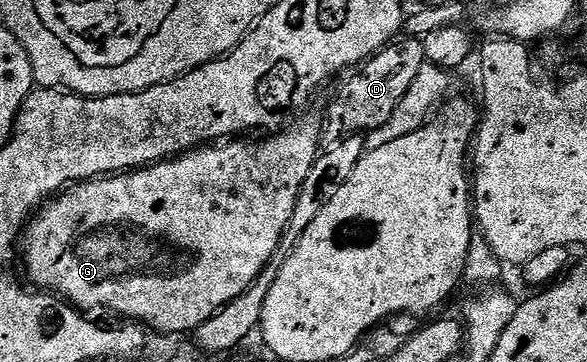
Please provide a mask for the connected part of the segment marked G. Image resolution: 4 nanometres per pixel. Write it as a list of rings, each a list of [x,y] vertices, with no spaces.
[[[303,117],[296,125],[288,124],[282,131],[272,132],[264,141],[251,141],[255,139],[224,139],[218,143],[208,143],[198,149],[192,149],[185,153],[180,153],[177,157],[172,157],[166,161],[156,161],[154,165],[145,165],[142,169],[133,169],[125,173],[117,173],[105,177],[97,177],[93,181],[81,181],[72,184],[70,187],[62,190],[58,195],[46,200],[39,206],[37,212],[27,222],[21,234],[21,246],[23,245],[23,253],[21,249],[21,261],[23,257],[23,265],[27,268],[27,273],[31,276],[30,284],[38,287],[40,290],[48,293],[54,293],[63,298],[64,301],[75,306],[80,311],[91,311],[87,309],[112,309],[115,313],[120,313],[120,318],[126,319],[131,323],[138,323],[148,330],[156,329],[159,333],[187,333],[190,334],[197,327],[201,327],[201,323],[205,323],[212,315],[218,313],[219,310],[226,307],[233,299],[237,299],[237,295],[245,292],[252,283],[257,279],[259,272],[264,269],[270,262],[273,254],[278,253],[279,244],[283,238],[285,227],[289,223],[289,219],[293,219],[293,207],[297,203],[297,195],[301,191],[301,183],[305,183],[305,178],[309,176],[309,171],[313,171],[313,163],[318,159],[321,152],[321,121],[316,117]]]

